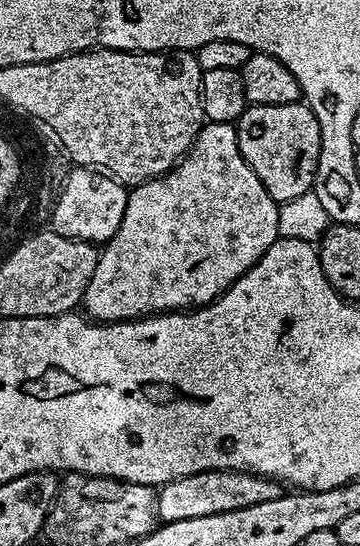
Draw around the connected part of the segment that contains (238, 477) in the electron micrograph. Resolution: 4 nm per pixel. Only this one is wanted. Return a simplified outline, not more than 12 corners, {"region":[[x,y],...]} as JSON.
{"region":[[207,470],[155,491],[160,522],[274,500],[281,483]]}

